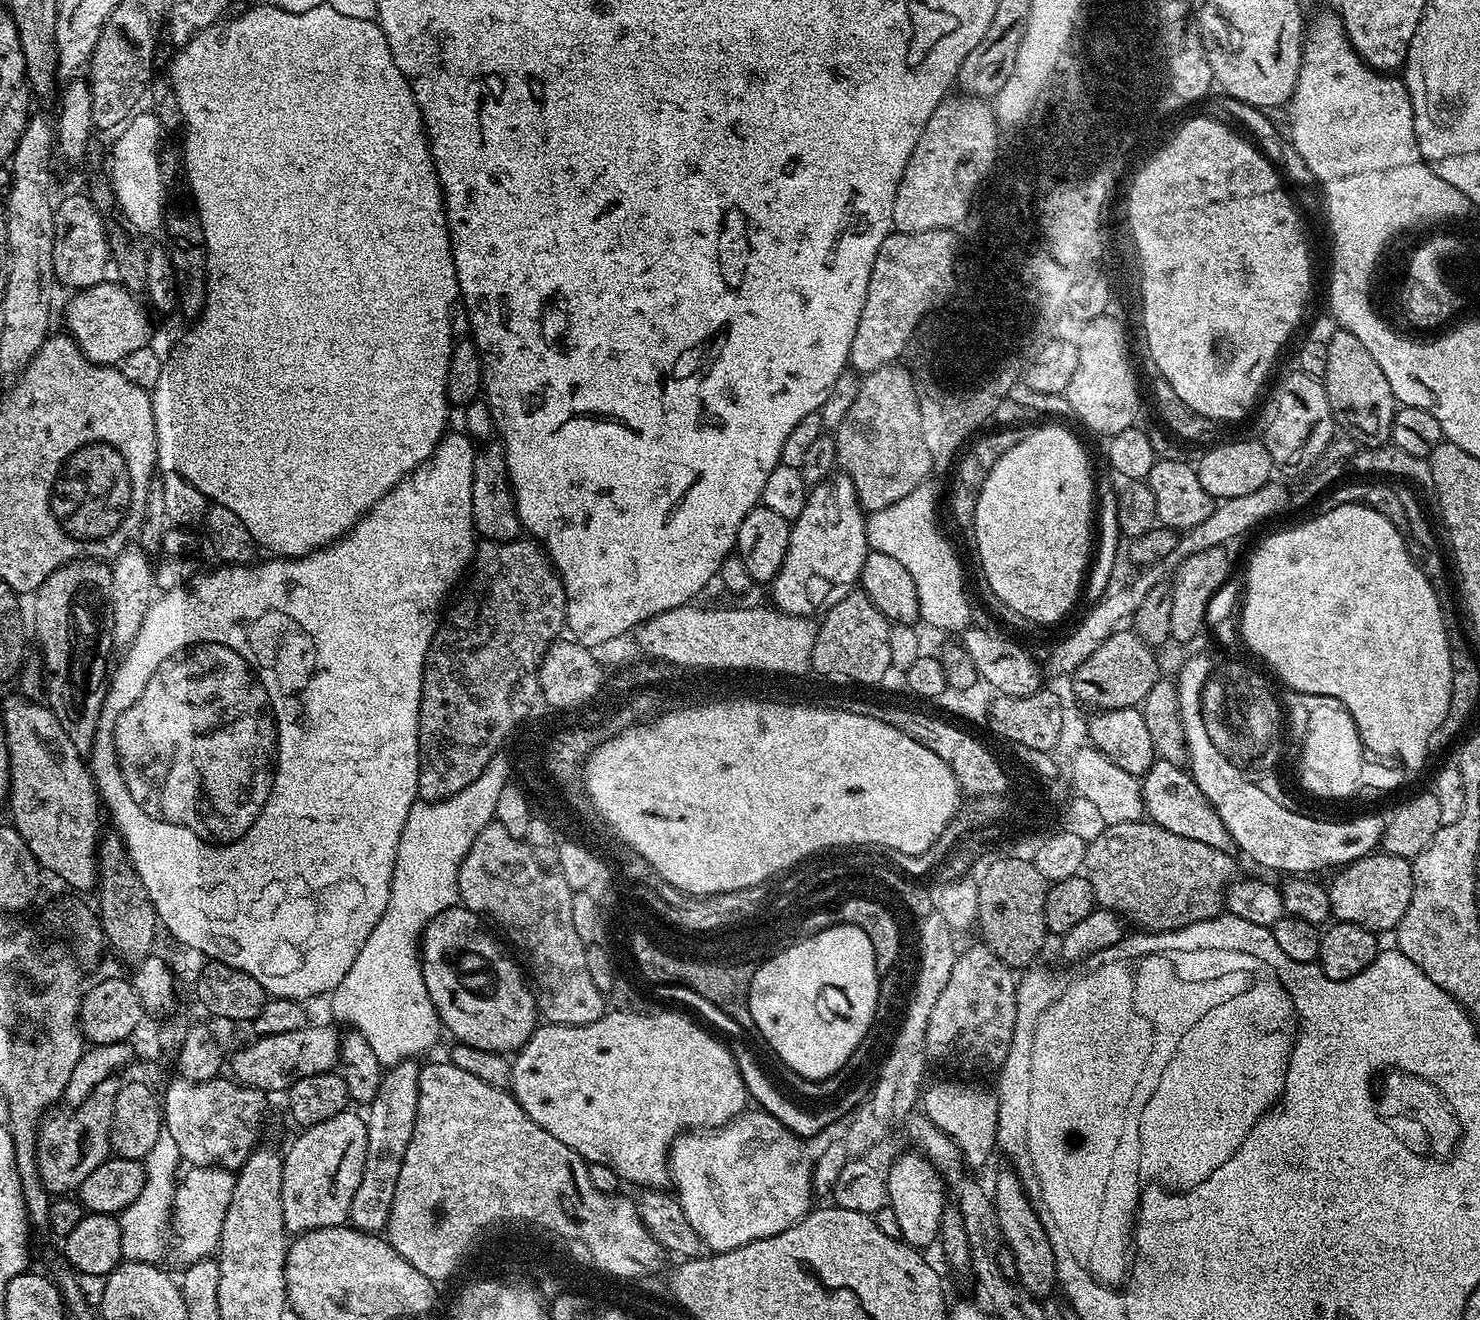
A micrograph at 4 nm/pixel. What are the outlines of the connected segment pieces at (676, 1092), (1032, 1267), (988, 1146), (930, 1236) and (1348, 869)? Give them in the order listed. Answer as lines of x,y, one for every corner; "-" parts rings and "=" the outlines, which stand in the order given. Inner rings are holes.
605,1011
598,1022
590,1022
586,1026
566,1026
565,1024
541,1023
533,1032
532,1037
524,1044
519,1052
515,1053
512,1060
512,1083
510,1091
516,1100
526,1110
526,1114
542,1130
554,1134
558,1142
570,1146
570,1150
578,1153
589,1165
601,1164
614,1170
621,1181
637,1184
640,1190
660,1190
669,1183
668,1153
677,1136
689,1130
708,1130
713,1126
727,1124
733,1116
741,1111
740,1103
746,1100
742,1074
736,1065
736,1057
731,1051
727,1052
710,1033
704,1028
699,1028
692,1020
679,1016
676,1012
656,1012
640,1015
638,1013
=
1007,1168
999,1172
994,1186
992,1185
992,1197
995,1213
998,1214
998,1226
1003,1243
1014,1254
1017,1266
1016,1280
1020,1287
1037,1298
1045,1298
1044,1296
1050,1295
1052,1291
1055,1293
1058,1281
1052,1245
1053,1237
1045,1221
1035,1212
1028,1193
1024,1189
1024,1184
1013,1169
=
938,1082
923,1091
920,1104
924,1106
928,1122
955,1141
969,1169
987,1164
997,1147
998,1097
995,1091
966,1082
=
916,1152
898,1157
886,1168
888,1207
894,1210
898,1218
900,1239
914,1249
925,1250
937,1243
940,1234
940,1223
946,1207
946,1185
944,1177
937,1172
927,1156
=
1383,850
1345,864
1327,885
1332,916
1341,924
1357,924
1377,934
1395,929
1406,914
1412,897
1412,861

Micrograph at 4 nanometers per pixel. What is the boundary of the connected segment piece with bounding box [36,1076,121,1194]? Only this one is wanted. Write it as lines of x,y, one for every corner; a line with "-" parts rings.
116,1076
106,1078
94,1086
86,1102
79,1108
60,1112
57,1116
49,1115
41,1123
36,1134
36,1161
45,1193
75,1193
80,1184
110,1156
114,1098
118,1098
120,1086
121,1081

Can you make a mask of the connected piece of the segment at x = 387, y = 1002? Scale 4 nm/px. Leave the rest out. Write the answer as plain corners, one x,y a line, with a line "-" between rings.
498,754
494,758
490,758
490,762
486,766
486,770
482,770
482,774
478,774
478,778
474,778
474,782
470,782
470,786
466,786
466,790
462,790
458,794
454,794
445,800
434,800
431,802
417,802
412,805
410,814
406,818
406,826
402,830
402,838
398,842
398,854
396,855
396,865
394,866
394,874
390,882
390,902
386,902
386,910
382,914
382,918
378,918
378,926
374,926
374,930
370,930
370,938
366,938
366,946
362,946
362,950
358,950
358,958
354,958
354,966
350,966
350,974
346,974
346,978
342,978
342,982
338,987
330,993
332,1000
332,1012
340,1020
345,1020
348,1026
362,1034
362,1038
366,1038
366,1042
370,1042
370,1050
374,1050
378,1062
385,1066
391,1066
402,1063
404,1060
416,1060
420,1058
423,1052
428,1052
436,1044
440,1032
442,1036
442,1025
440,1016
436,1012
434,1002
430,998
430,994
426,990
426,982
424,975
420,969
420,941
426,930
426,926
435,916
442,914
447,908
457,907
460,899
460,891
458,890
458,870
462,866
462,858
466,858
466,854
470,850
470,846
474,842
474,838
478,838
487,824
493,823
496,815
496,807
498,806
498,794
502,794
504,785
509,783
512,772
512,764
504,757
504,754

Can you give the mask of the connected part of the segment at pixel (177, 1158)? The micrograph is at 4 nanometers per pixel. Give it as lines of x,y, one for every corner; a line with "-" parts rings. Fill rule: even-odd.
160,1128
157,1141
145,1157
143,1165
145,1175
141,1196
131,1202
127,1211
122,1212
118,1218
122,1258
125,1261
159,1265
164,1256
164,1242
170,1236
164,1231
164,1212
172,1212
173,1198
180,1177
178,1168
182,1166
181,1151
178,1150
170,1130

